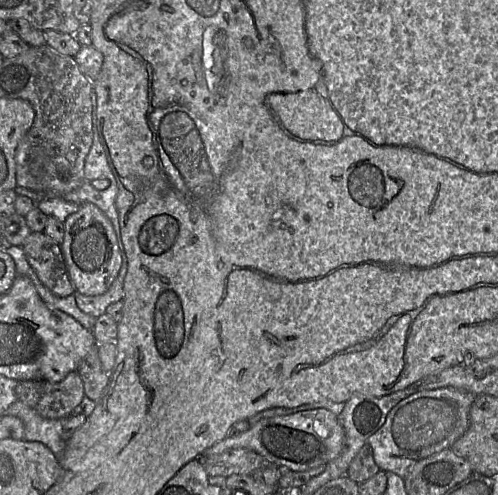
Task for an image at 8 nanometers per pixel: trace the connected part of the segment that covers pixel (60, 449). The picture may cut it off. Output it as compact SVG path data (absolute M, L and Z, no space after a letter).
M17 400L5 412L19 418L24 425L24 440L40 442L48 447L59 460L65 450L66 441L61 437L63 420L47 419Z

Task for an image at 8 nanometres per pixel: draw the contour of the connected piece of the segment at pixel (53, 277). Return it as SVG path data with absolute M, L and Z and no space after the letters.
M31 232L21 247L29 265L44 286L61 298L74 295L75 288L68 276L59 243L44 232Z

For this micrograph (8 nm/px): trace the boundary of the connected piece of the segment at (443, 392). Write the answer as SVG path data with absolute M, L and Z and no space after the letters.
M442 387L417 391L401 400L390 410L385 423L366 442L372 447L373 458L380 470L390 471L405 478L417 461L451 448L470 425L470 408L476 397L472 393L453 387Z

